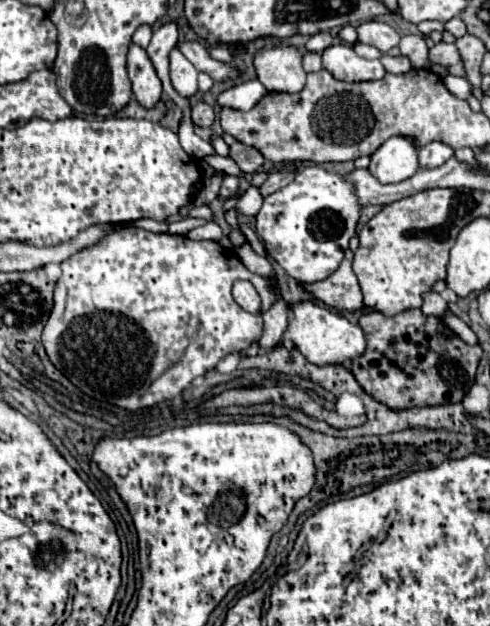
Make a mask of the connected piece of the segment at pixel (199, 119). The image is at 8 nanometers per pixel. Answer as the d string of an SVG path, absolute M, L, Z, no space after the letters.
M198 101L194 107L192 107L192 121L200 127L210 127L212 121L214 121L214 109L212 105L208 105L206 101Z

